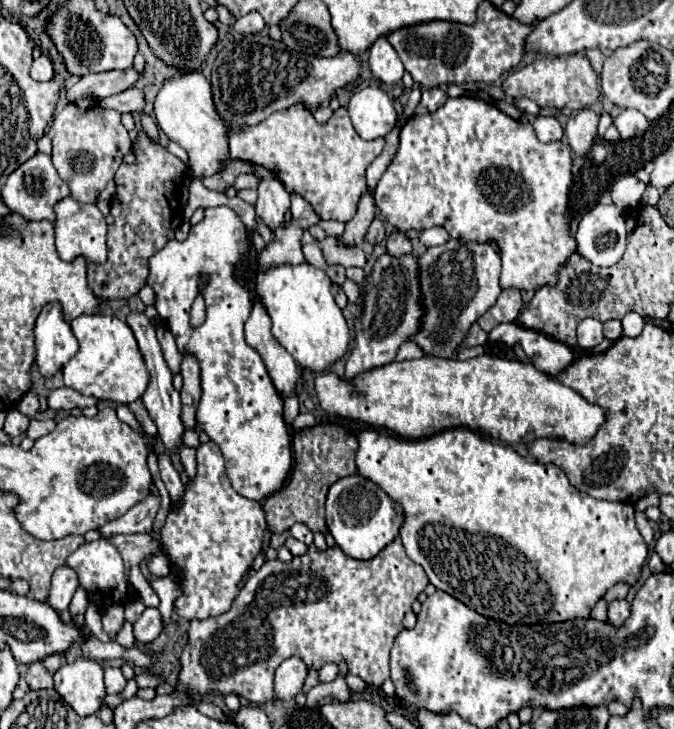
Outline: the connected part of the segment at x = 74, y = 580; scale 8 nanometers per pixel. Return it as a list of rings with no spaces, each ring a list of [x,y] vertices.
[[[58,566],[52,574],[52,590],[50,590],[50,596],[48,596],[48,604],[62,612],[70,606],[70,600],[78,588],[78,574],[70,568],[70,566]]]

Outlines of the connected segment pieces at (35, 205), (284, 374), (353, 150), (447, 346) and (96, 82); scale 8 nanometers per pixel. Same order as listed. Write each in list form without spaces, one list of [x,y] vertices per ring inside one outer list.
[[[36,152],[30,160],[20,164],[6,180],[2,188],[2,202],[10,208],[10,212],[16,212],[20,216],[26,216],[28,220],[56,220],[54,216],[54,204],[62,198],[70,196],[68,184],[58,176],[56,168],[52,166],[52,160],[48,154]]]
[[[260,300],[254,302],[252,314],[246,320],[246,342],[262,356],[268,374],[278,390],[280,398],[296,394],[296,382],[300,378],[294,358],[280,346],[280,342],[270,332],[270,316],[262,308]]]
[[[302,102],[256,126],[240,126],[238,132],[230,134],[232,160],[238,158],[272,170],[284,188],[310,202],[320,218],[340,222],[354,218],[358,200],[366,194],[366,168],[382,148],[384,138],[362,140],[356,134],[346,108],[340,106],[328,122],[318,124]]]
[[[460,240],[432,246],[418,258],[426,316],[422,320],[422,330],[412,340],[422,346],[426,354],[452,358],[456,350],[462,348],[468,328],[496,302],[500,294],[500,262],[496,242]]]
[[[128,68],[124,72],[110,70],[110,72],[102,72],[102,74],[88,74],[88,76],[82,76],[80,82],[76,82],[74,86],[70,86],[66,90],[66,98],[68,98],[68,102],[76,102],[84,96],[102,100],[106,96],[128,90],[138,78],[140,78],[140,74],[134,68]]]

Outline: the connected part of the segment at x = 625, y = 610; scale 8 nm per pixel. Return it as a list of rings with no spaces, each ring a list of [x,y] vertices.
[[[614,600],[608,606],[608,620],[614,626],[622,626],[624,620],[630,616],[630,602],[628,600]]]

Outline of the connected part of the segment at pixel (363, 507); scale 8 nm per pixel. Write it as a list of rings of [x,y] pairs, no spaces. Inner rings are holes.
[[[360,474],[340,478],[330,486],[326,498],[326,524],[334,536],[338,548],[356,560],[370,560],[382,548],[386,548],[396,536],[404,522],[404,510],[398,502],[376,486],[372,480],[362,478]]]

